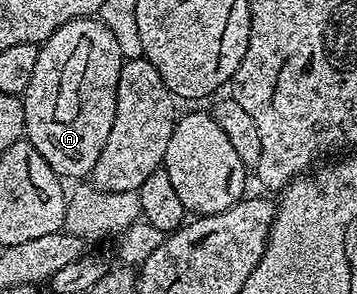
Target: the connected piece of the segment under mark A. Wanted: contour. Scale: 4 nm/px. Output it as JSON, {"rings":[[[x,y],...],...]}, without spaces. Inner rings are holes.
{"rings":[[[97,16],[77,17],[64,23],[47,41],[41,42],[36,55],[36,67],[32,67],[32,79],[28,79],[26,92],[21,94],[24,107],[25,140],[30,142],[63,179],[82,179],[93,174],[96,163],[104,151],[108,131],[112,131],[112,119],[116,119],[116,91],[124,58],[112,31]]]}

